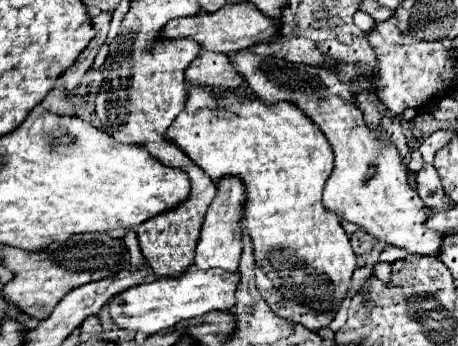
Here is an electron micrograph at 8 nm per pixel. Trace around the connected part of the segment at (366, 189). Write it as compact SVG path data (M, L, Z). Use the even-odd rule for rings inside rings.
M249 50L239 51L230 62L238 74L244 74L250 90L264 102L294 102L326 134L336 156L334 170L324 188L324 206L328 210L338 218L346 218L366 228L380 242L404 248L412 254L438 256L442 236L440 232L426 228L430 210L426 210L417 190L408 182L408 170L400 160L398 150L364 124L364 116L356 106L350 84L344 84L338 74L328 68L290 64L278 58L258 56ZM372 164L376 174L372 180L364 180Z

